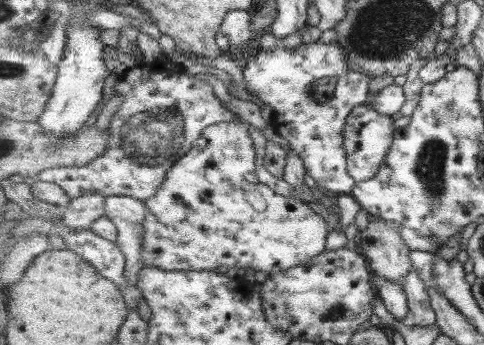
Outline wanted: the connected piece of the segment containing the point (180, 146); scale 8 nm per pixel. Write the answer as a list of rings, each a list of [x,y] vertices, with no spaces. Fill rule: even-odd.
[[[129,64],[118,79],[115,92],[122,97],[122,103],[112,116],[109,149],[82,168],[52,168],[36,177],[55,182],[68,193],[71,201],[64,209],[63,221],[75,229],[90,229],[96,219],[104,217],[107,197],[129,196],[141,201],[154,198],[167,180],[167,172],[192,150],[208,126],[239,119],[216,97],[216,90],[208,82],[190,73],[158,78],[148,68],[140,70]]]

